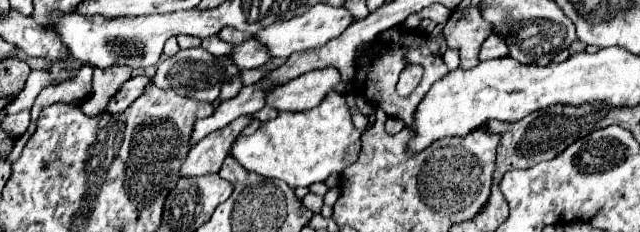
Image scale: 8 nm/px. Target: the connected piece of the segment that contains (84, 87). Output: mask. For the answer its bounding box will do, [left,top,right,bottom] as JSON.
[31,67,93,121]

